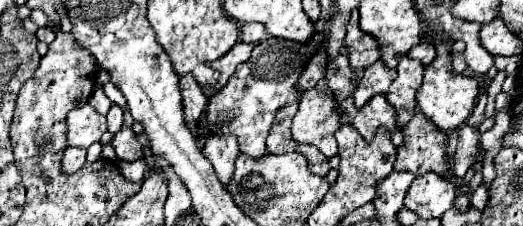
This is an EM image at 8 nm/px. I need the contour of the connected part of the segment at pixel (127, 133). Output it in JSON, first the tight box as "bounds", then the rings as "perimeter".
{"bounds":[112,127,144,161],"perimeter":[[[122,127],[122,131],[114,135],[112,147],[116,151],[116,157],[122,161],[136,161],[136,159],[144,157],[142,145],[140,145],[136,133],[132,131],[132,127]]]}

